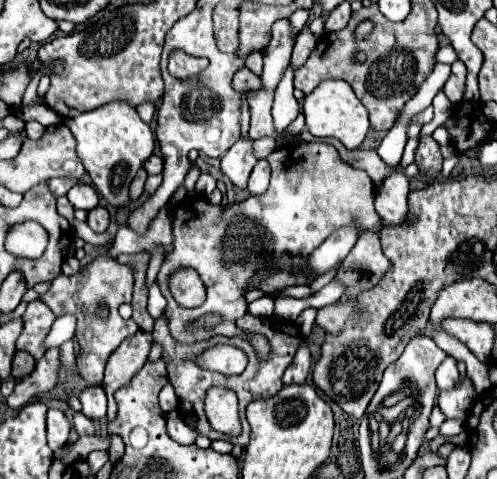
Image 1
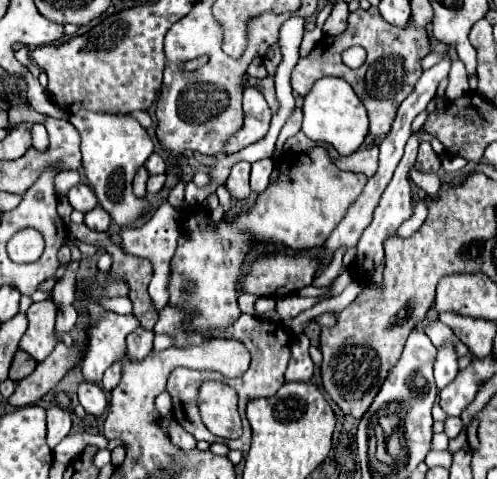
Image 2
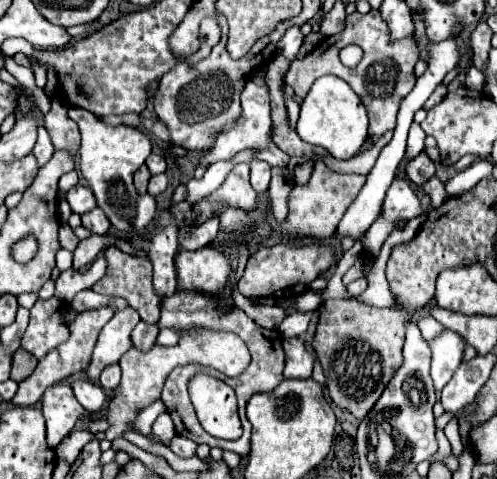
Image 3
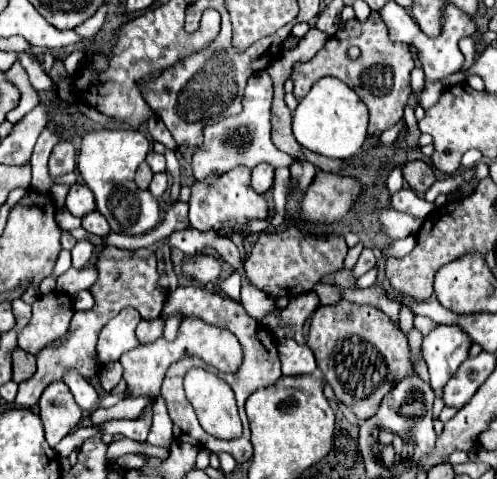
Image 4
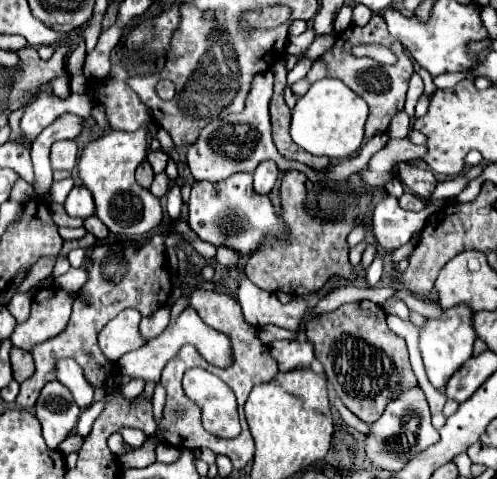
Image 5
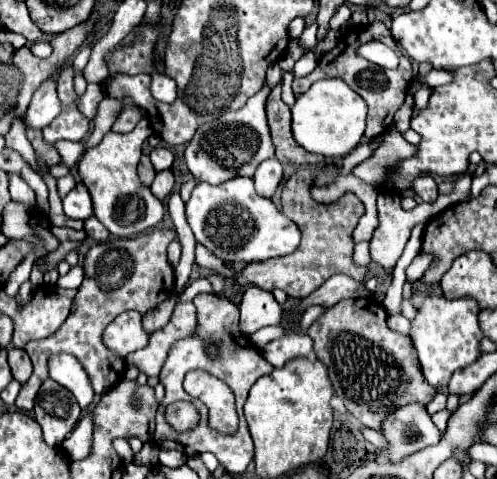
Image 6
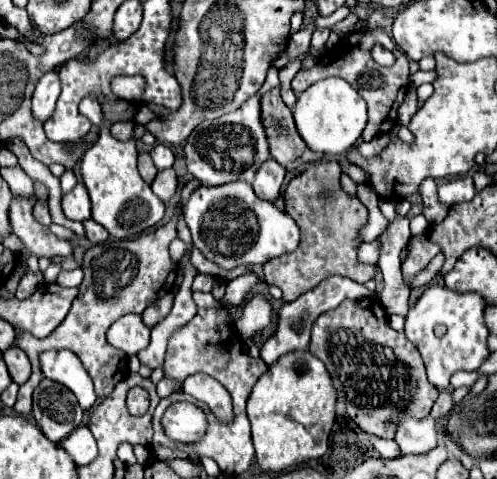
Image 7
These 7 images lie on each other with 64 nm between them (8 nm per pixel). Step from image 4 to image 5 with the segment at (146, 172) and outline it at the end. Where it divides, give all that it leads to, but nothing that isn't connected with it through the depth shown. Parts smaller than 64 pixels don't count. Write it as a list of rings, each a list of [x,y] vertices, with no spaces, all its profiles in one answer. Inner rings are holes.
[[[144,160],[144,162],[138,166],[138,170],[136,170],[136,182],[138,182],[142,188],[150,188],[152,180],[154,180],[152,166],[148,164],[148,160]]]

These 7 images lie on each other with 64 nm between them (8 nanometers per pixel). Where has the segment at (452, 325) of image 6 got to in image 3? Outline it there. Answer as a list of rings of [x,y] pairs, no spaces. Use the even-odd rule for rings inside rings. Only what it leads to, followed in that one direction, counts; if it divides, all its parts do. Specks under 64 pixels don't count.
[[[444,330],[440,336],[430,340],[428,346],[432,350],[430,376],[432,376],[432,382],[436,388],[436,396],[440,396],[440,390],[448,384],[452,374],[462,364],[466,342],[462,340],[460,334],[452,332],[452,330]]]

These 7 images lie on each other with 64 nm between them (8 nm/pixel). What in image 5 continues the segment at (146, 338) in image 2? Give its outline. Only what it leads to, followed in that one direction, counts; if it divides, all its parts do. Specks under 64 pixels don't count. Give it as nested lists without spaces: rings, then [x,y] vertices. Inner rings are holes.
[[[164,306],[164,308],[158,308],[152,316],[146,316],[142,318],[140,322],[140,332],[146,340],[158,336],[160,332],[164,332],[164,328],[168,326],[170,322],[170,306]]]

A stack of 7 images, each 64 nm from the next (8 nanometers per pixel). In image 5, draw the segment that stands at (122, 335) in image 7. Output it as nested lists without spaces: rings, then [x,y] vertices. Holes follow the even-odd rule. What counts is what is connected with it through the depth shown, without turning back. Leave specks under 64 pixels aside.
[[[128,308],[122,310],[114,320],[110,320],[104,330],[98,336],[98,344],[108,360],[120,360],[122,354],[136,350],[146,344],[146,340],[140,336],[138,324],[140,324],[140,312]]]

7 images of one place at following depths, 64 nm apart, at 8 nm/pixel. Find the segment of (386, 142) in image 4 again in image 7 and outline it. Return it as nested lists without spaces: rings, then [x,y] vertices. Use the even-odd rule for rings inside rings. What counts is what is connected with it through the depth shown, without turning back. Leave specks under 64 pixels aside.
[[[410,86],[408,92],[406,92],[404,102],[402,102],[400,108],[398,108],[398,122],[404,124],[404,126],[408,126],[410,118],[412,118],[416,112],[418,112],[418,96],[416,96],[416,88]]]

